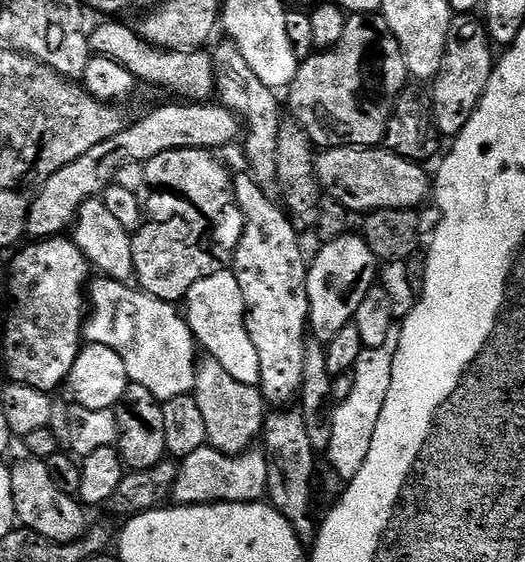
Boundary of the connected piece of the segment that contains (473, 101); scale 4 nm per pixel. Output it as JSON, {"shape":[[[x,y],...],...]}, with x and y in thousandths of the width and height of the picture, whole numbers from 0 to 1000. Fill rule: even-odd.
{"shape":[[[865,28],[851,62],[851,84],[844,91],[844,112],[821,146],[825,217],[842,246],[867,246],[882,233],[882,226],[890,226],[897,205],[905,205],[920,176],[920,162],[928,162],[928,148],[939,132],[943,94],[937,94],[941,89],[935,85],[931,57],[924,53],[922,36],[909,32],[907,37],[905,30]]]}

